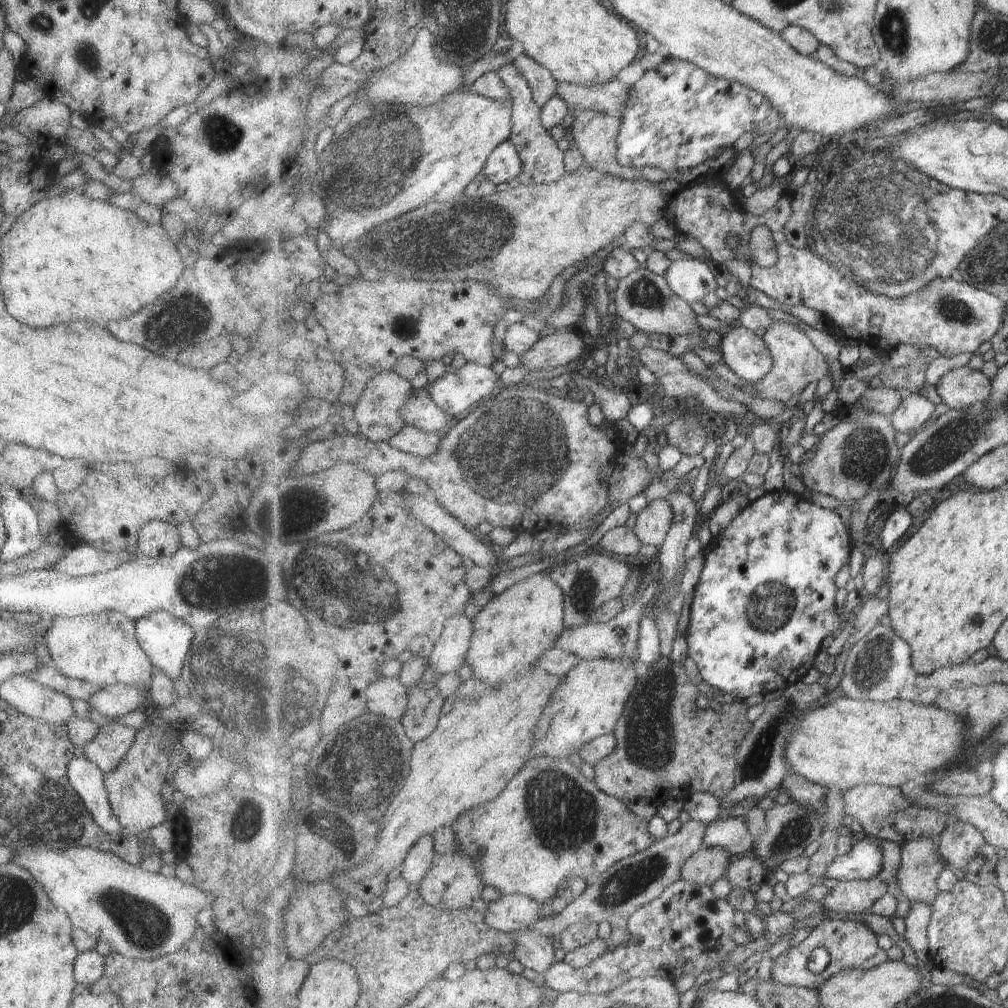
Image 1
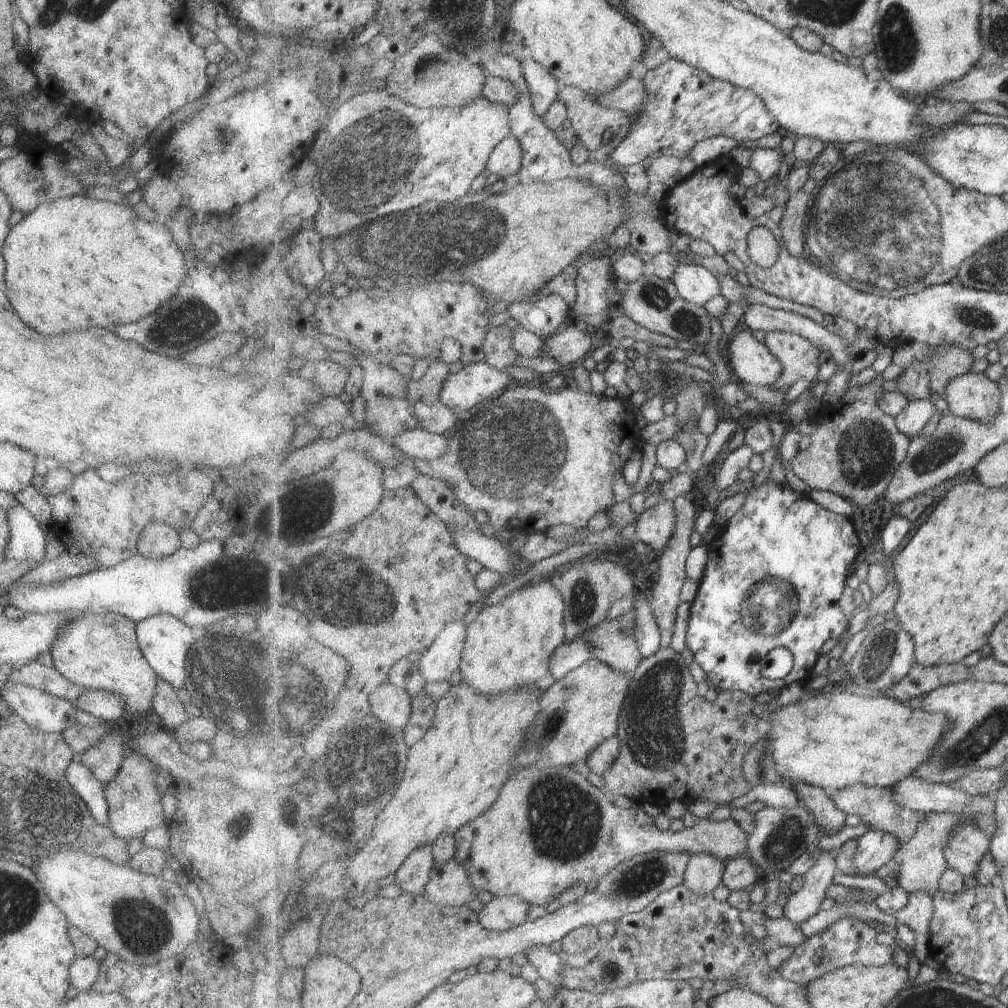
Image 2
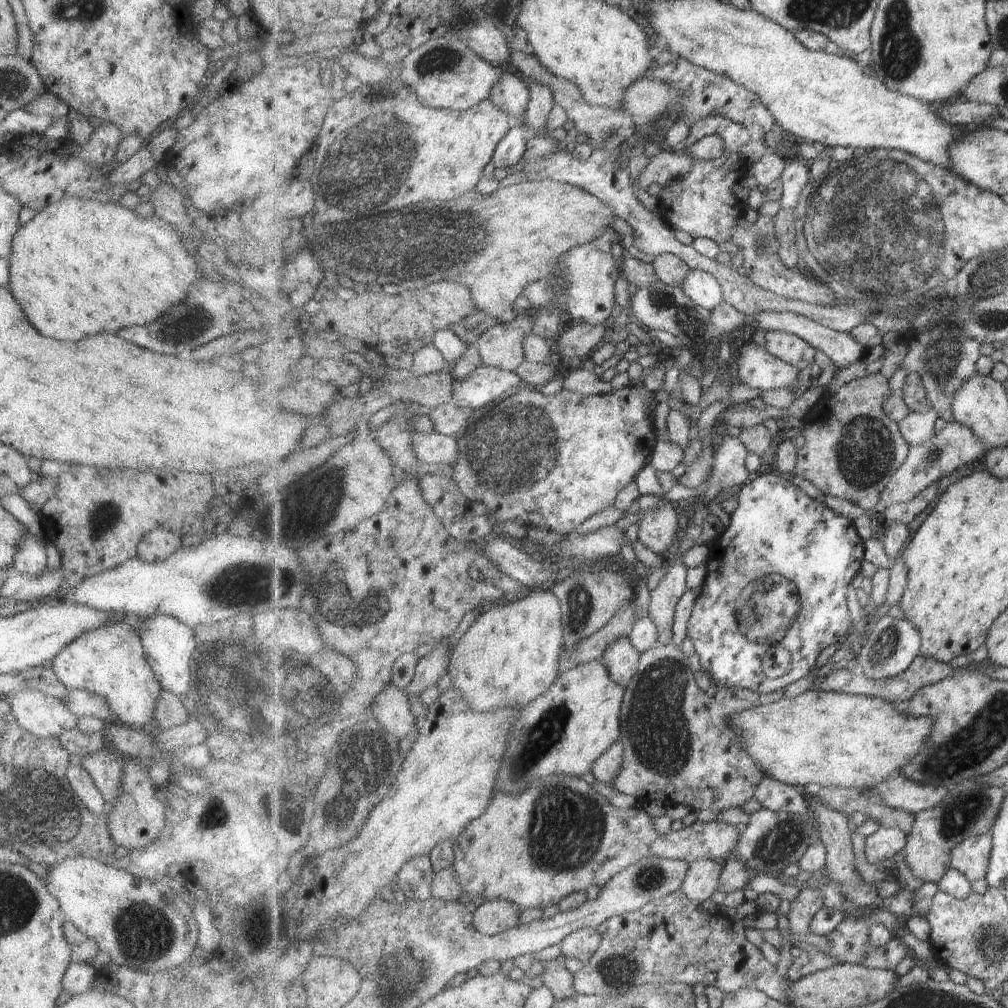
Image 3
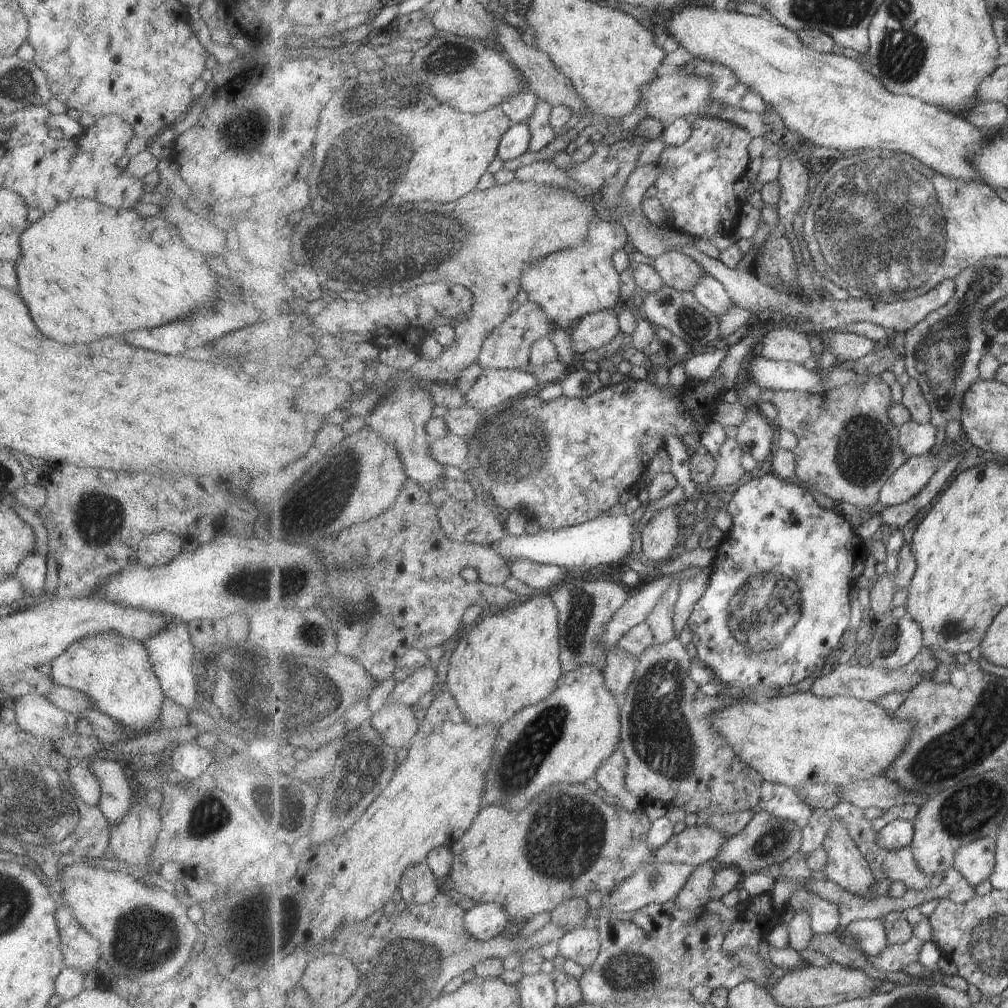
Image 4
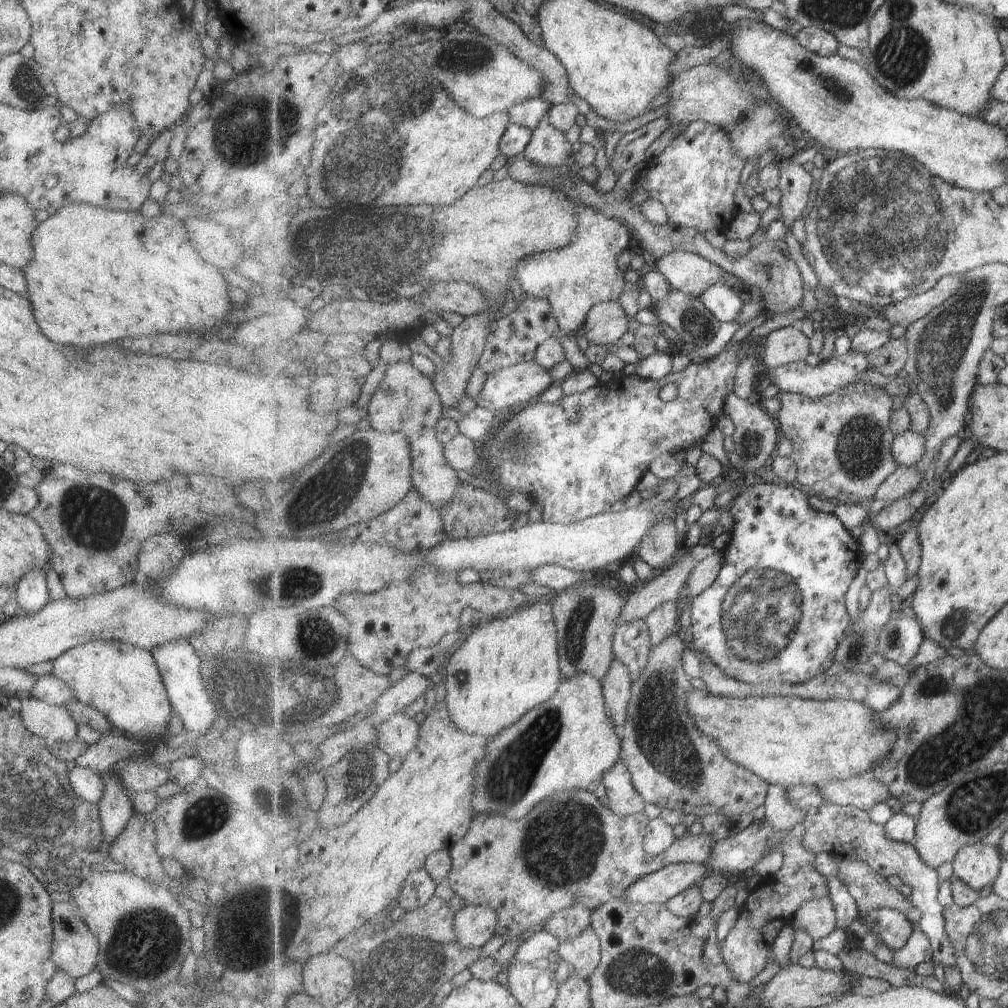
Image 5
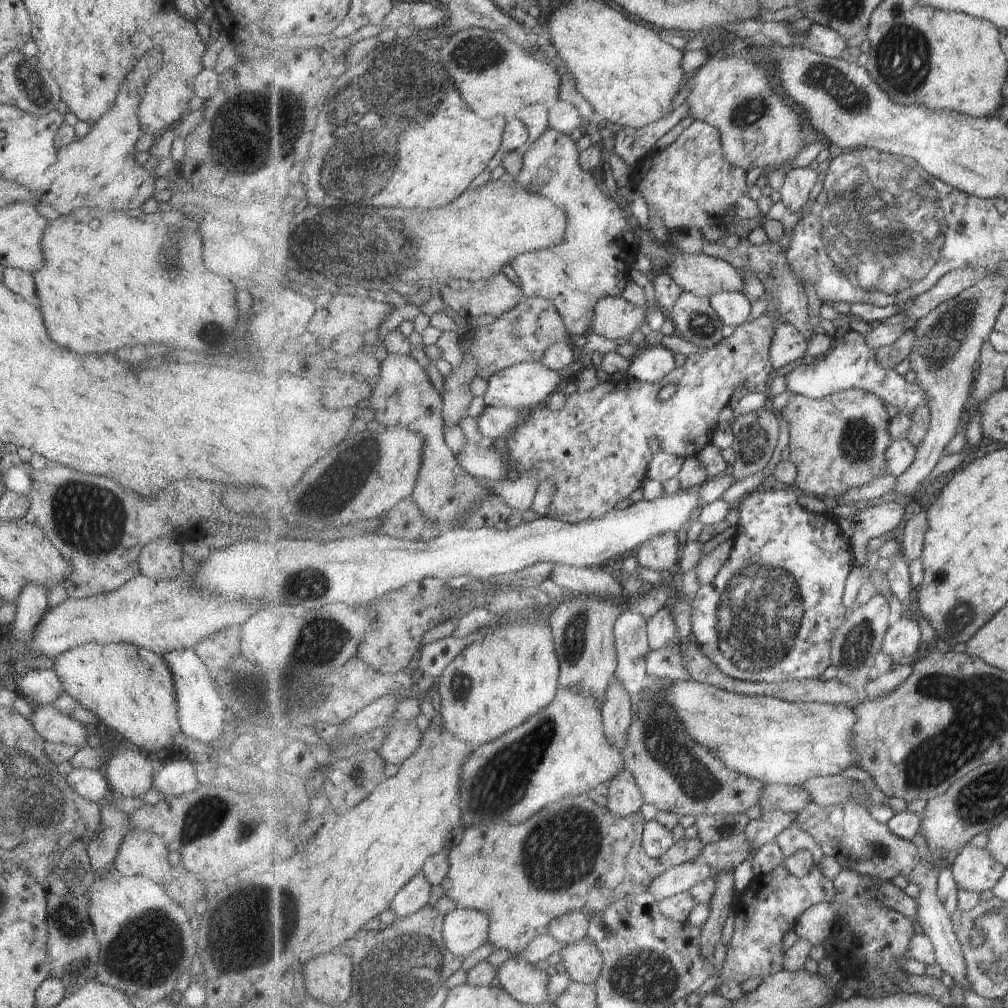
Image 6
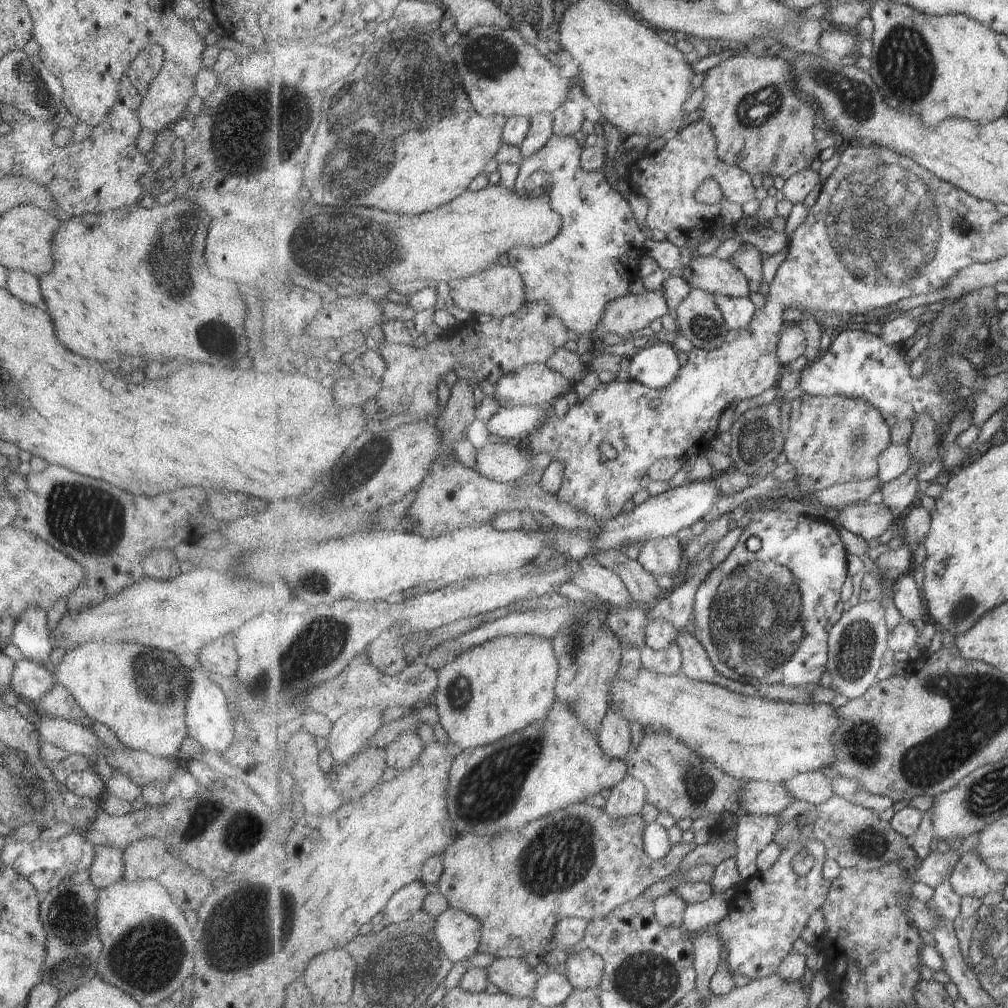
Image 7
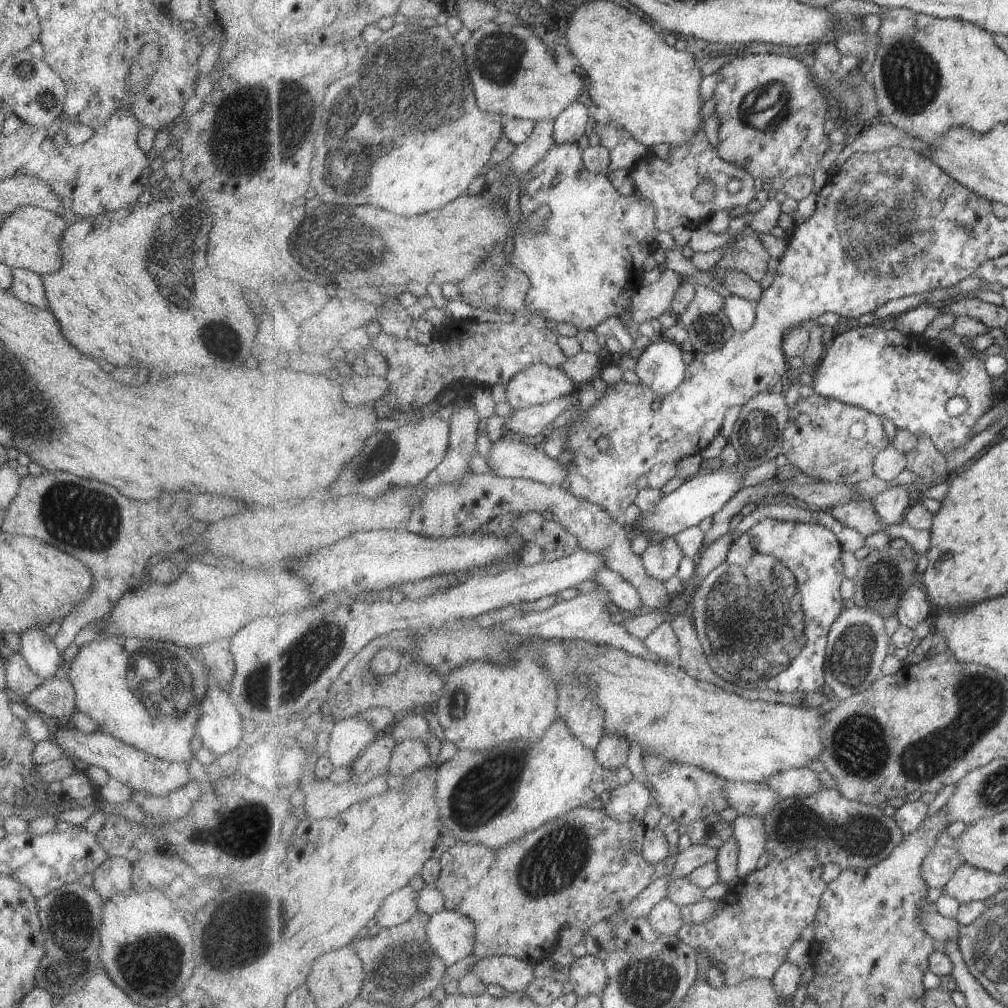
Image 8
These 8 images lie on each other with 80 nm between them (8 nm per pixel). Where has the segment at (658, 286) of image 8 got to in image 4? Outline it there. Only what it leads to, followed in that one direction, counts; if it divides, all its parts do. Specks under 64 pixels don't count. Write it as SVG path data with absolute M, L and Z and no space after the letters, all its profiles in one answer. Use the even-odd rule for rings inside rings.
M612 310L593 313L582 318L575 328L569 330L573 352L581 355L609 344L614 336L621 334L619 323L620 316L615 316Z

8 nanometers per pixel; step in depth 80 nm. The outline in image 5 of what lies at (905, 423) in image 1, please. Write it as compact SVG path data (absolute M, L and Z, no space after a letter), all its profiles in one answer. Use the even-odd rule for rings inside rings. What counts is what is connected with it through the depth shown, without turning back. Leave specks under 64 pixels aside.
M911 428L896 436L892 453L900 467L917 465L925 457L926 444L926 433L918 433Z

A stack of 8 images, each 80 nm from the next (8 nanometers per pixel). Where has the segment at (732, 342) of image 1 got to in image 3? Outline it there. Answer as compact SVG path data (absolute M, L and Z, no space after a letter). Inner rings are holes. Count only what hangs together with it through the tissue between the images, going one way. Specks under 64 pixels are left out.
M756 343L742 344L736 359L738 378L751 388L762 392L787 389L799 378L799 369L783 359L773 356L765 346Z

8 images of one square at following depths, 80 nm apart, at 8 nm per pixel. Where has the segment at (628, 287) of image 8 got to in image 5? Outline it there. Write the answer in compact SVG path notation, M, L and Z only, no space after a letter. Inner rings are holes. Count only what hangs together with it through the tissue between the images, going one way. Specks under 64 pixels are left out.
M544 116L537 129L533 130L529 146L523 152L523 157L533 164L546 167L561 167L566 173L567 158L571 154L571 144L567 136L552 125L550 116ZM573 201L578 212L578 234L569 246L525 257L518 266L518 282L524 296L547 299L563 334L581 334L589 311L599 303L617 302L630 284L619 270L617 258L629 250L630 228L606 214Z

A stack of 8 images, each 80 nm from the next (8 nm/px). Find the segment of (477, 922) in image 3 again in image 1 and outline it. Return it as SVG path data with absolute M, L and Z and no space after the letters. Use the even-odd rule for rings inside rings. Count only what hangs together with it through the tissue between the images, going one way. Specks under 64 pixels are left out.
M513 894L497 898L488 905L483 914L483 923L495 930L512 933L527 930L541 920L539 904L524 896Z

